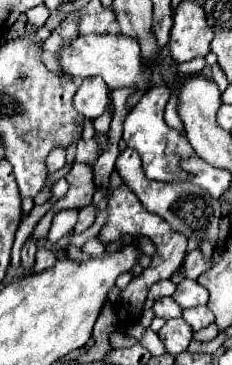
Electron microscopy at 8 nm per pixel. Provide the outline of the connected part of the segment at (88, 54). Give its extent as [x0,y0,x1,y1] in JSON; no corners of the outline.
[58,35,150,91]

